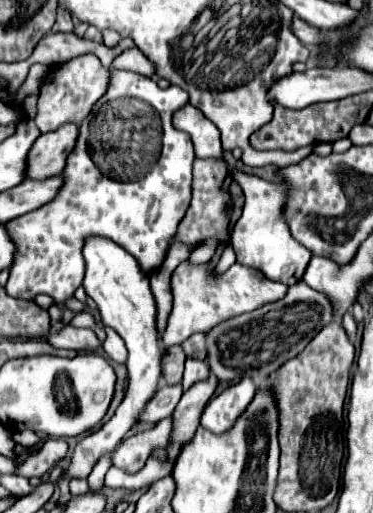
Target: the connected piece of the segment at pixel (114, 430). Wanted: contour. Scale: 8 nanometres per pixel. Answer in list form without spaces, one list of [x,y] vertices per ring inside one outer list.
[[[87,237],[85,239],[85,245],[83,245],[83,259],[85,259],[85,277],[83,277],[83,287],[85,287],[85,293],[97,303],[99,311],[101,311],[101,317],[103,317],[103,325],[107,327],[113,327],[121,339],[125,341],[125,347],[129,351],[129,359],[127,359],[127,369],[129,369],[129,389],[127,389],[127,395],[123,399],[123,403],[117,407],[115,415],[95,433],[91,433],[89,437],[81,439],[73,451],[73,457],[71,457],[71,463],[67,469],[63,469],[61,477],[55,481],[55,485],[59,485],[59,481],[63,479],[87,479],[93,465],[105,455],[105,453],[111,453],[117,443],[123,439],[123,435],[137,423],[137,417],[139,413],[143,411],[143,407],[147,405],[147,401],[155,395],[157,391],[157,383],[159,383],[159,377],[161,377],[161,359],[163,359],[163,353],[165,353],[165,347],[159,343],[159,335],[157,335],[157,327],[155,327],[155,299],[153,299],[153,293],[151,293],[151,287],[149,287],[149,277],[141,271],[137,259],[127,253],[123,247],[119,247],[115,241],[111,241],[109,237]]]

